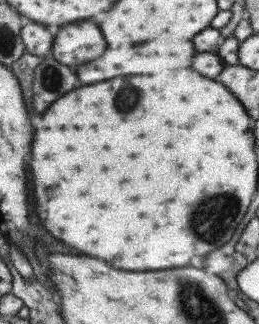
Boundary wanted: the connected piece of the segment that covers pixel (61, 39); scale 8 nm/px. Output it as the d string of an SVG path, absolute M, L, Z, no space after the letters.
M87 20L77 22L73 26L63 26L61 30L59 28L61 26L54 29L55 40L53 48L51 48L51 56L65 66L75 67L89 62L87 60L87 50L93 48L93 46L99 46L101 54L107 48L99 26L95 26L95 24L87 22Z

